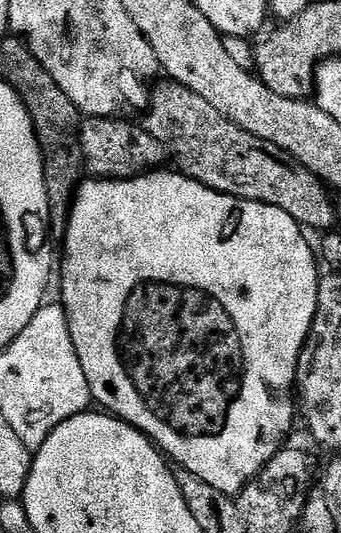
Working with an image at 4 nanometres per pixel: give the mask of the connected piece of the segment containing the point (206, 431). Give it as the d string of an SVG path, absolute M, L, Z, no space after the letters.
M154 170L147 172L144 176L137 176L134 180L102 180L100 178L89 178L76 189L76 192L78 191L77 201L74 202L73 209L69 212L69 229L65 232L65 265L63 265L62 268L60 265L59 268L59 280L61 276L61 297L59 297L59 300L69 319L69 329L71 330L71 338L75 342L75 350L79 354L79 364L83 366L83 374L87 374L90 397L92 397L96 403L98 400L98 402L102 404L98 405L100 405L106 413L116 416L118 420L123 420L127 424L133 425L133 427L139 429L144 436L148 436L174 465L183 467L191 474L195 474L195 478L203 478L203 482L207 482L207 486L215 486L215 490L222 491L223 494L233 498L241 493L244 488L248 487L249 483L264 470L269 459L271 459L276 452L281 451L283 445L288 441L285 439L288 438L289 431L293 428L293 404L295 408L297 367L301 361L301 354L305 351L306 343L313 331L313 322L317 319L317 295L321 289L323 276L322 273L317 273L319 260L315 255L314 245L313 248L309 245L309 240L305 237L308 235L303 231L297 220L291 218L291 214L287 214L283 210L279 210L270 204L240 200L234 196L216 192L215 189L202 184L200 180L184 175L180 171L165 171L166 170Z

